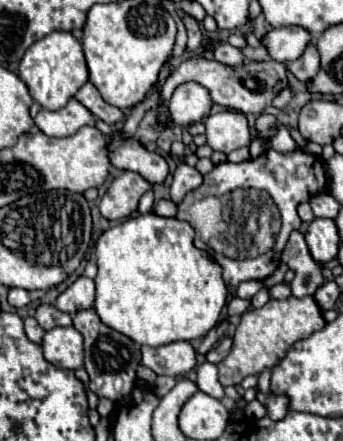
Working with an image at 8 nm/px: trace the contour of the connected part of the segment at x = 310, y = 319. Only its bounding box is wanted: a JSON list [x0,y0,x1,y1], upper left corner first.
[219,298,325,386]

